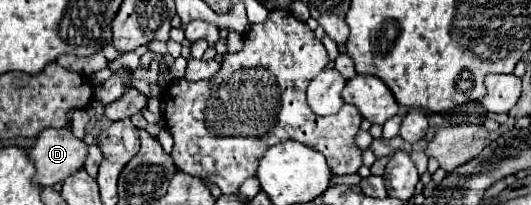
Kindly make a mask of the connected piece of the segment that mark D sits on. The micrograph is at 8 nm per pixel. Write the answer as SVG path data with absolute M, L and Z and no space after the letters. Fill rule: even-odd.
M47 128L39 134L35 148L29 150L37 166L35 180L41 186L63 182L71 172L85 166L89 146L77 138L71 128Z

